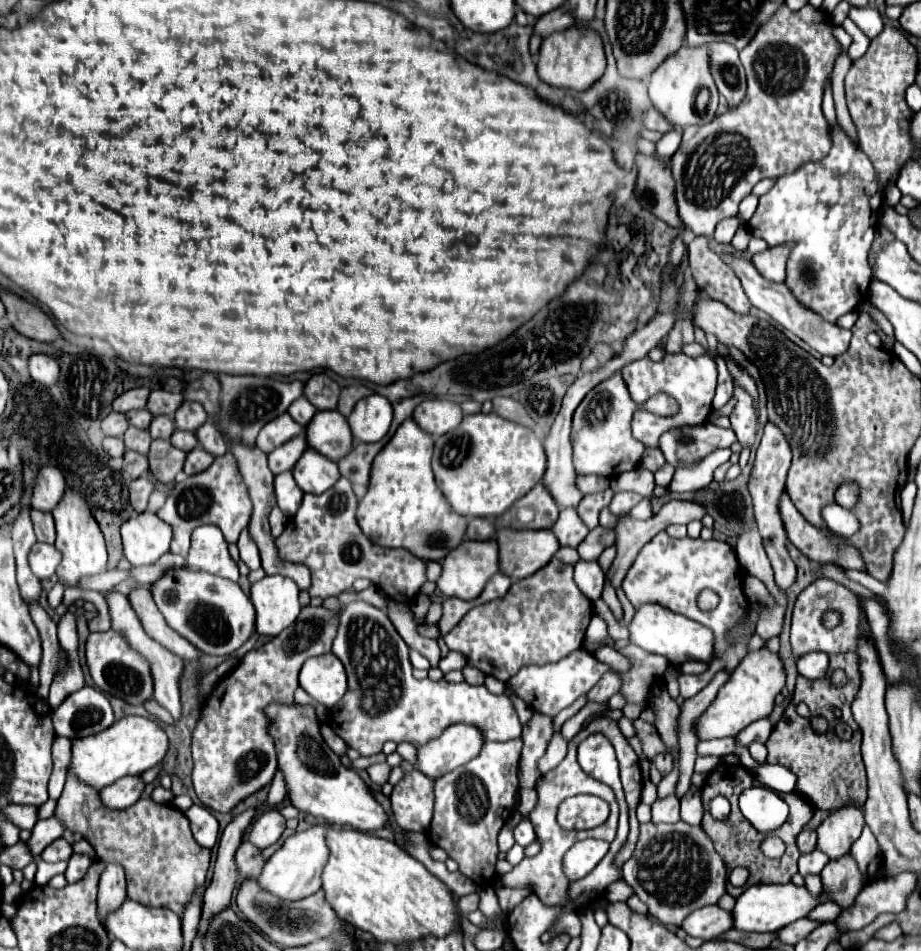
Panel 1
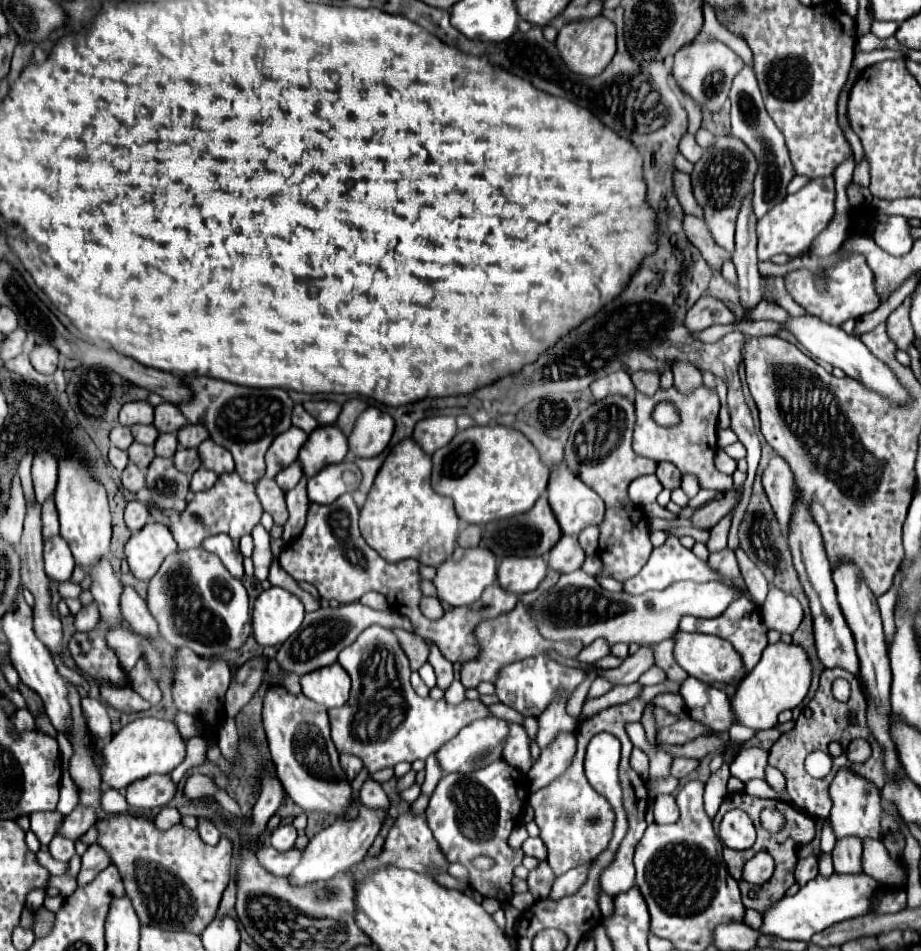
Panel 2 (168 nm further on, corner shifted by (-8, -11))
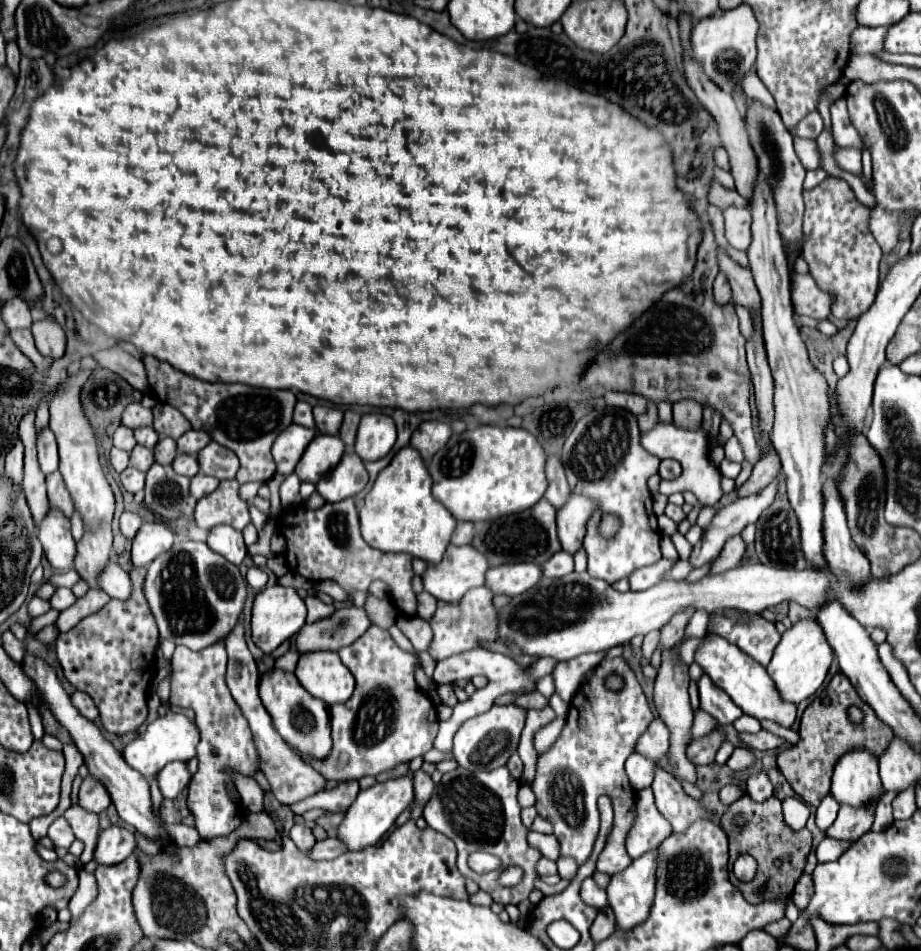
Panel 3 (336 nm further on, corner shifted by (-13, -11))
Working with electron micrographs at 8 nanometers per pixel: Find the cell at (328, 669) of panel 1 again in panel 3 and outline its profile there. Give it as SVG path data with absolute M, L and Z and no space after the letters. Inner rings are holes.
M336 651L300 655L294 673L308 693L324 699L328 705L344 703L354 691L354 677Z

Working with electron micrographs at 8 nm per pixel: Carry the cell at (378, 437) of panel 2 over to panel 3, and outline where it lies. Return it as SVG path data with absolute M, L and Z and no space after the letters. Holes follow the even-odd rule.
M368 413L360 419L358 437L356 437L356 453L364 461L382 459L396 441L396 427L392 417L384 413Z

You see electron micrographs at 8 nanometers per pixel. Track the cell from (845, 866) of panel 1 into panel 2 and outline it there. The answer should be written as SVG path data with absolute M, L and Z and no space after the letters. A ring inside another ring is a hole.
M855 837L839 839L833 849L833 855L831 855L835 871L843 873L843 875L863 873L861 855L863 855L863 841L861 839L855 839Z

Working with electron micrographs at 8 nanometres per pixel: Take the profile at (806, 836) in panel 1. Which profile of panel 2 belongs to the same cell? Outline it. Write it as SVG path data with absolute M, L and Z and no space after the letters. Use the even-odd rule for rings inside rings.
M809 855L797 861L797 869L795 869L795 879L799 885L805 885L807 881L817 877L817 865L819 865L819 857L817 855Z

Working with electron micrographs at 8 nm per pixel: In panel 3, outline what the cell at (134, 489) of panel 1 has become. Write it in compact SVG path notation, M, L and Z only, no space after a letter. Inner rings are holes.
M130 511L122 513L122 517L120 517L120 531L122 531L122 535L126 539L134 539L134 535L140 529L140 525L142 525L142 519L136 513L130 513Z

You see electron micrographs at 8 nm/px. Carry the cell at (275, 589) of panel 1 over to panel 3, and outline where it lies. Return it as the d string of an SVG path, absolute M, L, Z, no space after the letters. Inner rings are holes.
M264 587L256 597L252 605L252 641L264 651L272 653L282 641L296 635L302 625L306 623L306 605L302 597L292 587Z

